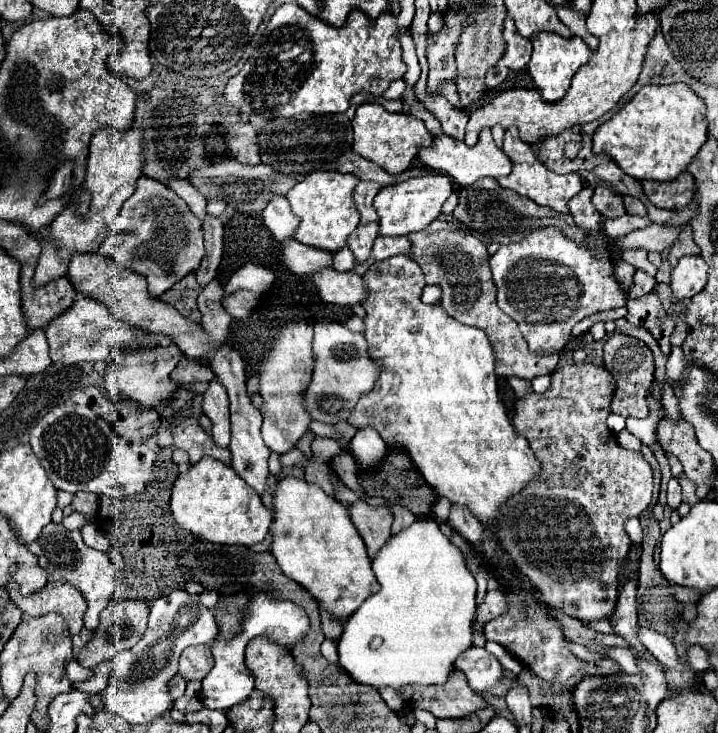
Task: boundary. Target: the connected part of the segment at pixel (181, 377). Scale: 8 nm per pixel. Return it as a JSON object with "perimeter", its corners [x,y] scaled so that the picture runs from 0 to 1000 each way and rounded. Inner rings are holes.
{"perimeter":[[[259,484],[248,492],[245,503],[240,506],[240,520],[259,525],[259,523],[270,523],[270,520],[295,520],[298,509],[290,498],[284,498],[276,490],[262,490]]]}

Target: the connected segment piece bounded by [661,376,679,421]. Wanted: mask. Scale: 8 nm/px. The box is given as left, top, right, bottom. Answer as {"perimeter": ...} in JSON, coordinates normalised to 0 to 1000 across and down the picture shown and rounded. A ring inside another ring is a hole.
{"perimeter":[[[929,513],[922,524],[923,539],[922,539],[922,551],[926,557],[926,569],[935,574],[942,574],[946,566],[944,561],[944,548],[939,539],[933,520],[930,520]]]}

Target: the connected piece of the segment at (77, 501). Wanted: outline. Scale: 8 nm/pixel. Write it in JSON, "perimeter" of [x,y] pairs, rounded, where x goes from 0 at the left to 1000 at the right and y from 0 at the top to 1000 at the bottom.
{"perimeter":[[[106,673],[103,675],[103,683],[95,692],[89,692],[89,703],[97,703],[100,697],[111,697],[125,711],[131,711],[134,694],[136,694],[136,675],[128,675],[128,673]]]}

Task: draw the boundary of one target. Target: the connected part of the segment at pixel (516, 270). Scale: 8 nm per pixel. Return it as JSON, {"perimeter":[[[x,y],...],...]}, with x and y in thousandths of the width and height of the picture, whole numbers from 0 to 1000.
{"perimeter":[[[813,255],[808,261],[808,266],[797,269],[797,274],[791,277],[792,291],[802,307],[822,318],[822,323],[816,329],[804,333],[786,326],[786,321],[774,312],[752,312],[752,315],[747,312],[735,323],[730,323],[730,329],[702,334],[682,351],[685,381],[694,394],[694,419],[724,443],[724,452],[727,452],[738,479],[747,484],[783,479],[791,471],[791,465],[797,462],[797,446],[805,438],[811,438],[813,432],[822,432],[827,427],[836,427],[836,424],[869,419],[869,413],[872,413],[872,402],[852,375],[852,359],[847,353],[827,353],[822,345],[822,329],[833,319],[838,299],[836,291],[827,288],[827,280],[822,274],[825,261],[827,261],[825,255]]]}

